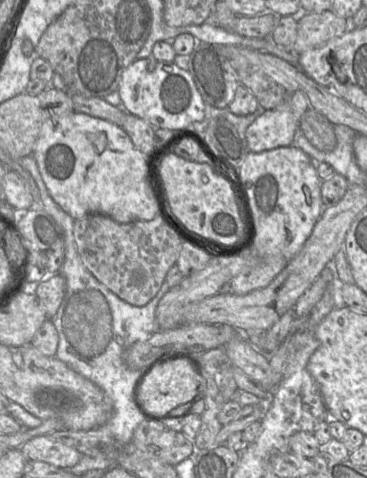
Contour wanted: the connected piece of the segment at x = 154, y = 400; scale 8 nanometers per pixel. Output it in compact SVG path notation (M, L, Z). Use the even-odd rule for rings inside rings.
M186 359L170 360L147 371L136 384L133 395L144 415L165 417L175 407L192 401L199 393L198 379Z

